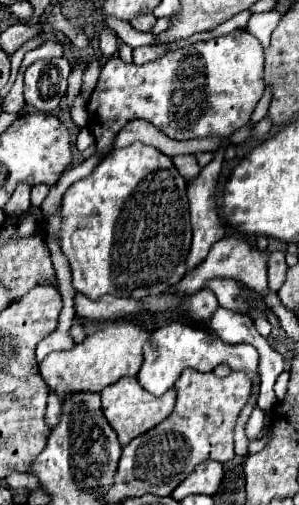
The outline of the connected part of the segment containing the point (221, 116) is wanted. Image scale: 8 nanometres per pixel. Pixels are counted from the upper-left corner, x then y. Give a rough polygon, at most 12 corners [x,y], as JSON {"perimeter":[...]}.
{"perimeter":[[247,30],[135,66],[107,60],[87,102],[97,154],[147,120],[231,136],[263,96]]}

